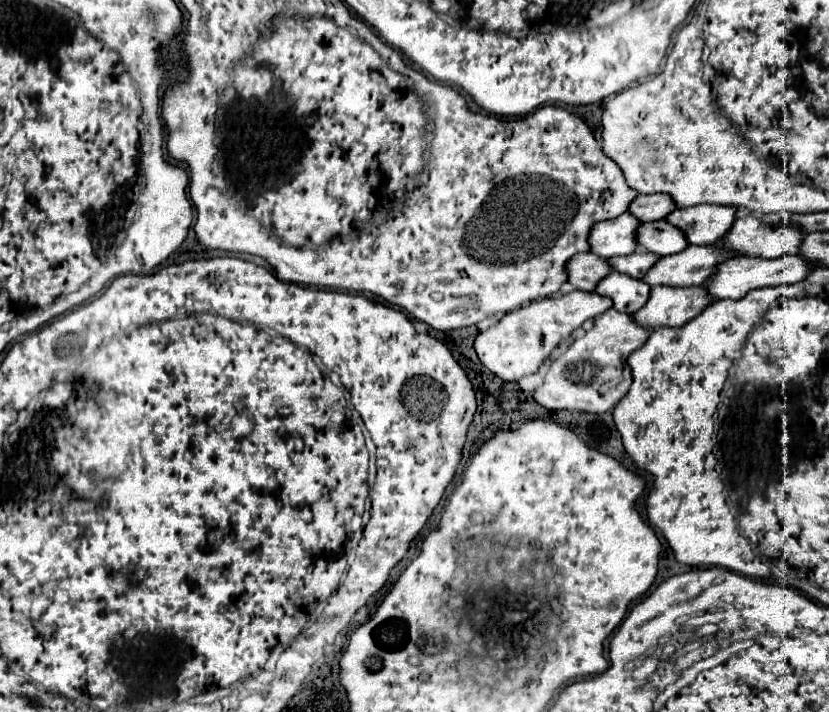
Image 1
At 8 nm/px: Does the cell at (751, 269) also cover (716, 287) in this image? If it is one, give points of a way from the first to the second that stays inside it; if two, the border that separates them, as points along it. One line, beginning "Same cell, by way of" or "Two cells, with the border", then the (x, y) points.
Same cell, by way of (735, 277)

